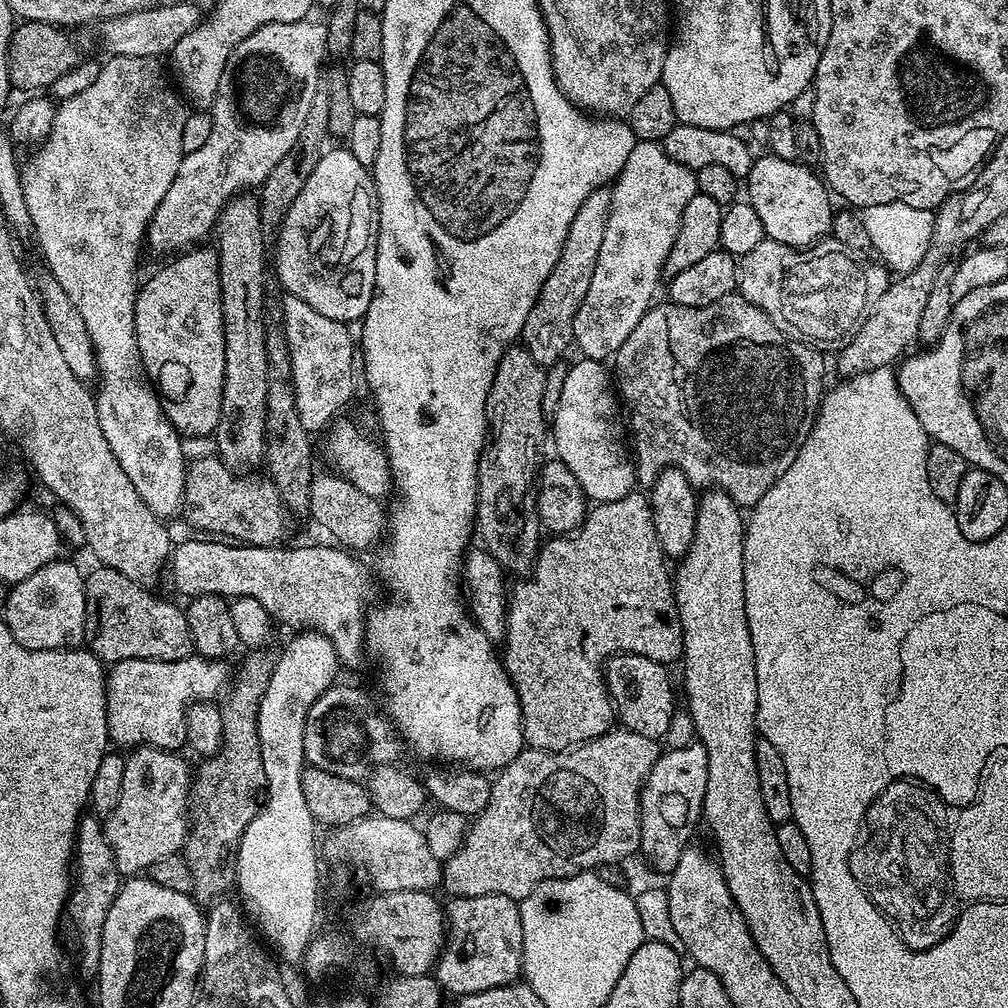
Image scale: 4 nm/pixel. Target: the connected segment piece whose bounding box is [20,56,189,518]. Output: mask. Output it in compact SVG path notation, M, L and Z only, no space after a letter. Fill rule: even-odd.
M113 56L105 61L100 64L100 73L90 90L92 100L73 98L63 101L57 107L52 128L43 137L44 145L29 158L28 165L23 165L20 173L21 186L25 192L26 207L30 214L30 228L31 231L36 231L40 252L44 255L45 262L48 263L47 271L56 279L58 286L62 286L62 290L66 292L70 302L78 310L78 314L82 314L82 322L86 322L86 330L92 339L92 348L96 351L96 371L100 389L95 389L94 395L98 410L98 426L102 426L102 434L105 436L110 450L114 450L114 458L118 458L118 466L122 466L122 470L126 470L126 478L130 478L130 482L134 482L134 490L138 490L138 498L142 498L142 502L146 502L146 506L155 516L165 518L164 516L172 516L175 512L177 515L184 502L184 483L187 474L186 459L184 460L185 441L167 420L165 409L163 407L160 409L162 400L154 391L153 385L151 383L144 384L146 376L142 371L142 361L136 341L136 327L134 326L134 310L136 309L136 293L138 291L136 251L139 250L140 244L142 248L142 241L145 239L148 222L151 220L154 210L160 205L162 198L166 198L166 190L170 190L170 182L174 182L174 174L178 174L178 166L185 153L182 150L182 126L186 126L189 109L182 103L177 89L173 85L173 89L168 85L168 80L164 77L163 70L160 69L161 61L159 59L151 56L146 58Z

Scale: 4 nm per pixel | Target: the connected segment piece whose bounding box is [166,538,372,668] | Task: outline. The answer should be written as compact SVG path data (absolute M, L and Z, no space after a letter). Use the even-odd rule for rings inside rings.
M196 538L185 544L176 544L172 555L168 557L166 576L172 579L172 584L184 595L222 596L225 598L254 598L254 602L262 602L273 621L289 624L292 630L315 630L334 646L337 661L341 665L349 664L356 668L360 659L365 659L364 621L369 611L368 599L372 596L372 584L368 581L368 572L359 564L357 557L351 551L340 546L327 548L324 544L312 544L309 548L254 548L250 544L225 542L220 538Z

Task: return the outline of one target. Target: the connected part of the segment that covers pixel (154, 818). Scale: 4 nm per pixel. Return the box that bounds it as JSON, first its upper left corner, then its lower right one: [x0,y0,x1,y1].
[103,746,194,878]

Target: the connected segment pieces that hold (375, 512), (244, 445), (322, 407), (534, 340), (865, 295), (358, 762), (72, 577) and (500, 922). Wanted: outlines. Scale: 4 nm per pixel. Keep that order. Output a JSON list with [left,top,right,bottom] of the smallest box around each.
[[309,474,386,554],[214,195,266,474],[282,295,354,434],[522,187,611,366],[738,238,889,354],[304,683,398,781],[2,558,86,650],[434,894,524,998]]

